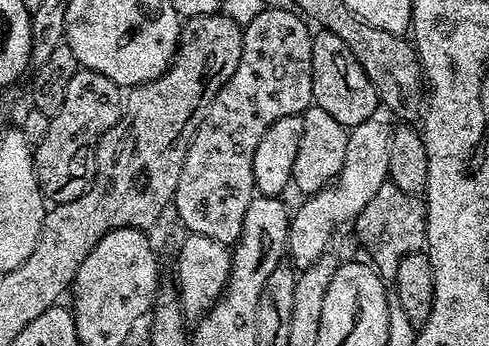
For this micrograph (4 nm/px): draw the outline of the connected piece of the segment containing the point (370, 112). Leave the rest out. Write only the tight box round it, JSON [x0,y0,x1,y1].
[312,30,380,130]

